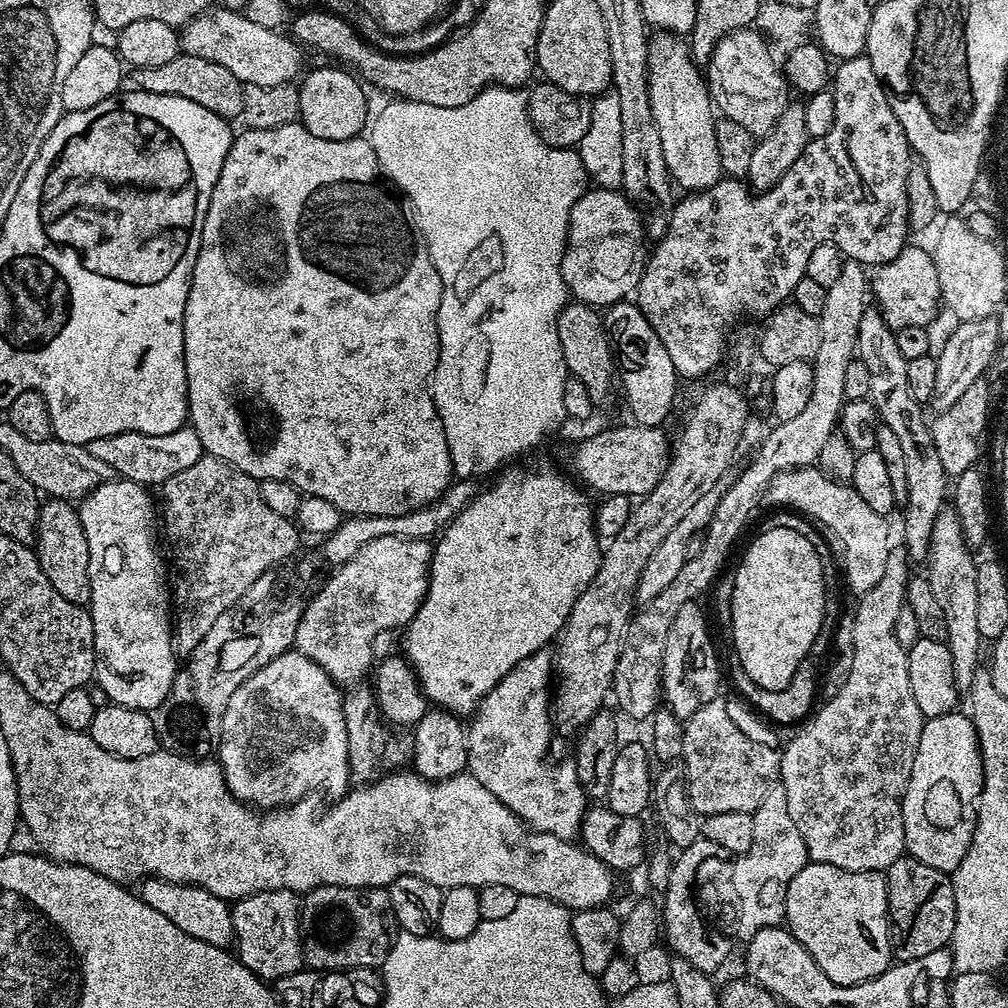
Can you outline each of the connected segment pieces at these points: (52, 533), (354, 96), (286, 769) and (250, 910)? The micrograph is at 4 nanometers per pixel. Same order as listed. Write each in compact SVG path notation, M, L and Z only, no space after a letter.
M48 498L41 503L40 516L36 519L34 551L36 561L42 566L42 574L50 578L50 586L54 586L66 602L91 605L90 546L86 546L86 530L82 530L80 513L69 501Z
M340 66L332 67L336 68L316 68L308 77L305 75L299 81L299 123L303 124L306 130L310 130L310 134L314 134L314 138L354 140L363 133L360 132L363 128L365 131L370 120L368 96L364 93L365 85L351 71Z
M298 650L284 652L273 661L262 664L257 672L250 673L246 682L242 682L242 686L238 686L238 690L234 690L230 698L230 706L226 706L226 718L222 718L222 734L218 745L218 763L233 796L257 810L283 808L296 803L297 800L305 799L312 794L308 792L316 792L319 788L324 792L329 792L332 798L343 796L349 791L350 777L348 775L348 751L346 750L346 718L341 689L328 677L326 670L322 670L322 666L318 666L311 658L303 656Z
M289 888L266 890L247 896L231 905L232 925L234 926L234 952L241 962L265 982L281 980L286 974L294 974L305 967L304 945L300 931L301 897Z

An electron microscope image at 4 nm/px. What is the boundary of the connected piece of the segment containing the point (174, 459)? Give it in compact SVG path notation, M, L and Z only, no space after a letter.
M191 426L157 436L123 432L106 438L94 438L94 442L90 442L86 447L90 454L94 454L94 458L106 462L106 466L110 466L117 477L145 486L163 486L167 480L174 478L174 474L194 466L194 462L198 462L198 458L205 455L202 442Z

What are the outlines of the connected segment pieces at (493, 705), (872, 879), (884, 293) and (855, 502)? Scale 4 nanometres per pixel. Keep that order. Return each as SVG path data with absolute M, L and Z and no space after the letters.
M541 650L518 662L480 699L471 717L472 725L466 728L467 771L533 832L572 840L580 835L580 823L590 807L590 799L571 763L561 768L544 765L554 733L554 716L550 711L553 684L553 653Z
M805 864L786 890L786 927L796 941L818 962L836 984L861 984L881 976L893 963L892 937L888 923L888 881L878 872L847 872L829 864Z
M906 246L890 262L875 269L876 277L870 280L870 292L875 307L880 309L882 318L892 329L902 326L927 328L942 307L938 270L935 268L933 253L926 247Z
M819 467L781 470L776 473L772 483L766 489L766 500L772 504L789 504L789 509L811 518L817 525L829 528L840 539L844 547L842 556L842 576L847 587L852 587L856 594L869 592L878 586L878 578L886 570L888 553L888 523L882 514L874 514L862 498L847 483L833 480L820 471Z

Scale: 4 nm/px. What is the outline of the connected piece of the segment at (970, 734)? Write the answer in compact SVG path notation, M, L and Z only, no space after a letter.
M953 710L944 716L929 716L924 721L924 729L918 742L918 754L914 758L914 770L910 774L910 782L904 791L902 802L902 818L904 819L904 846L907 855L914 857L918 862L926 862L926 866L934 866L934 870L942 870L949 874L955 872L956 868L966 858L966 850L972 845L972 835L976 829L976 806L980 798L980 788L984 784L984 760L980 757L980 740L976 736L976 727L972 724L971 715Z

